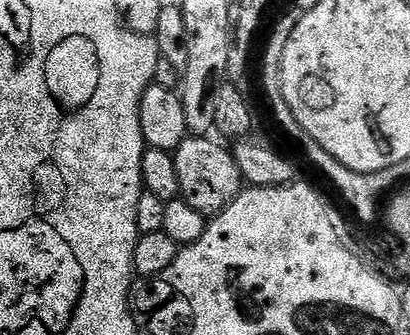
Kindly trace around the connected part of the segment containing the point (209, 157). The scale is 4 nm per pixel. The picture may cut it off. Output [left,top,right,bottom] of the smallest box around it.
[173,136,244,216]

